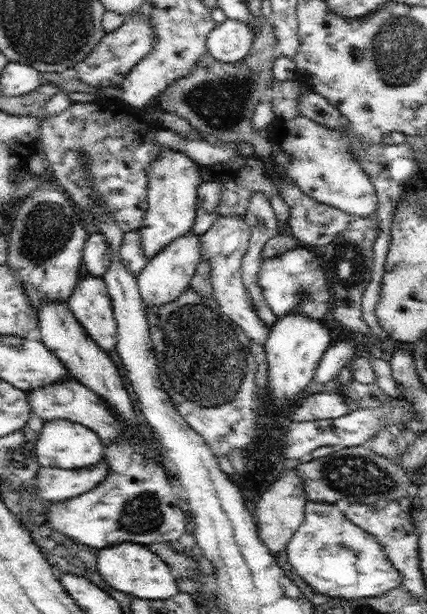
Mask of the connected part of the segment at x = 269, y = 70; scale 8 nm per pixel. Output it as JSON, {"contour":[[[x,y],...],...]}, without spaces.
{"contour":[[[264,22],[253,41],[252,52],[235,63],[222,62],[210,52],[204,52],[202,58],[196,60],[193,70],[158,94],[153,105],[188,120],[194,131],[209,144],[248,142],[252,143],[255,156],[270,157],[275,145],[267,130],[253,132],[252,116],[258,105],[271,99],[269,89],[274,80],[274,61],[278,57],[274,28]]]}

